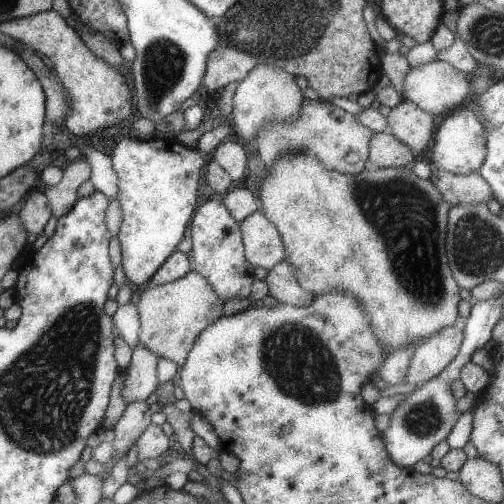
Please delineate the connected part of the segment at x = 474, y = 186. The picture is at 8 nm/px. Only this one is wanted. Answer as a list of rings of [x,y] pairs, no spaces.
[[[433,168],[429,178],[443,194],[451,206],[458,204],[487,204],[495,196],[488,181],[478,172],[467,175],[458,175],[453,172]]]

